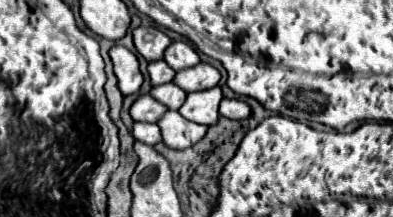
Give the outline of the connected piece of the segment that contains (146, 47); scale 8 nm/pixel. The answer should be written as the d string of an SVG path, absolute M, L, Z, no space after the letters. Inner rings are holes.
M136 27L132 31L134 35L134 45L136 51L146 59L146 61L158 61L162 59L166 47L172 43L166 33L162 33L156 27Z

